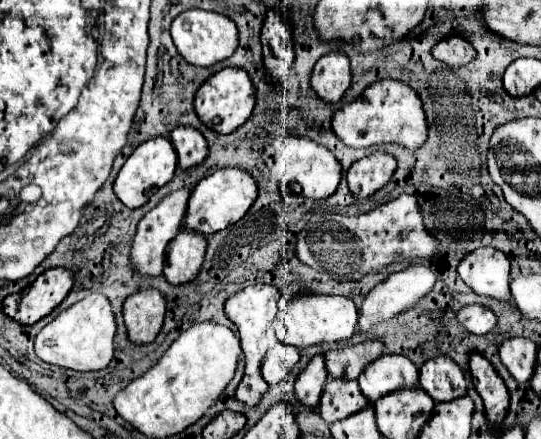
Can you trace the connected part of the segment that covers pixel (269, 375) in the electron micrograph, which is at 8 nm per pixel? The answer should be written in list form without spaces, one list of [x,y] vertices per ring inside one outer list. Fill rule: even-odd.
[[[274,342],[268,352],[266,358],[262,360],[262,376],[268,384],[278,384],[286,378],[286,374],[292,370],[292,366],[298,362],[298,350],[284,346],[280,342]]]

